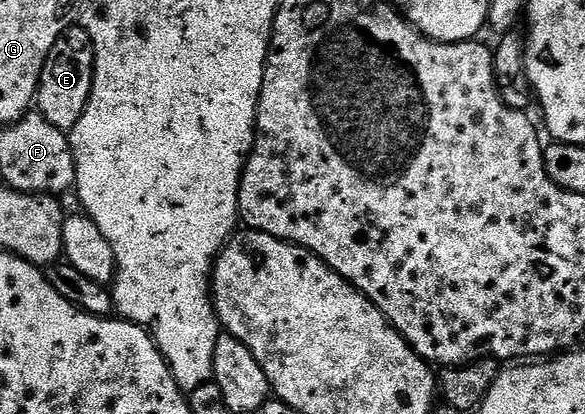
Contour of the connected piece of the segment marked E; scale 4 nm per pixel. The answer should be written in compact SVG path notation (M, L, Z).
M71 25L55 41L50 55L43 65L40 85L37 89L36 109L48 123L64 132L71 132L75 123L84 114L85 105L92 90L92 77L95 69L95 57L92 41L85 26Z

